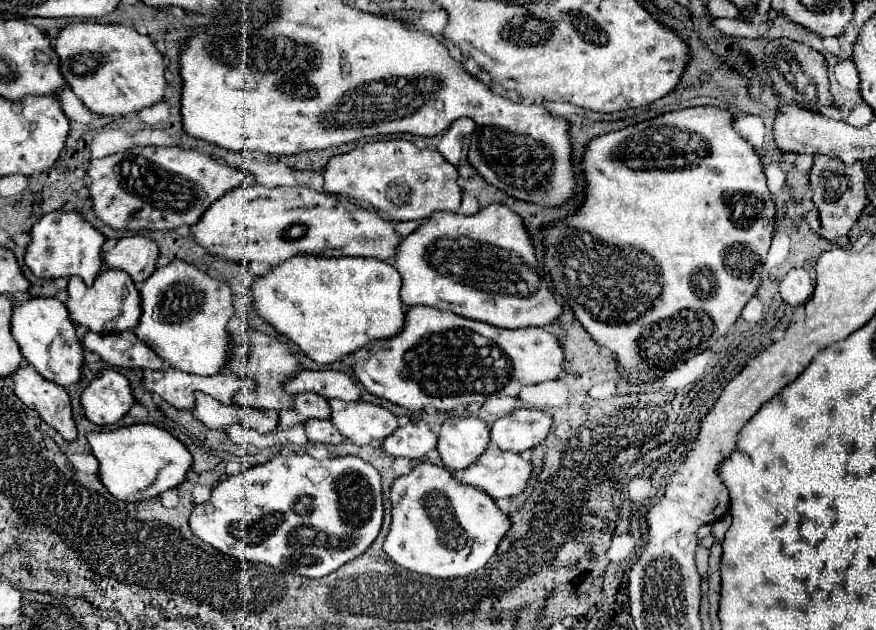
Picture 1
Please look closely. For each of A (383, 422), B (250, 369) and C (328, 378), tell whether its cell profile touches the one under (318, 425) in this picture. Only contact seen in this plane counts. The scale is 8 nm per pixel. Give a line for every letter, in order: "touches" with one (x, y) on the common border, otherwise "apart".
A: touches (337, 428)
B: apart
C: apart

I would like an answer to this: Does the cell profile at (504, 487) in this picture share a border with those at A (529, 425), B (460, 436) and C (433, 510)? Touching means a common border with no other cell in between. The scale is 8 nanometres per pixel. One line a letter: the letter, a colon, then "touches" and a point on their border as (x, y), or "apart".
A: touches (503, 449)
B: touches (478, 458)
C: touches (480, 487)

